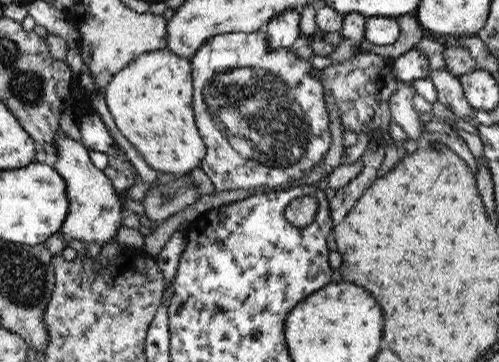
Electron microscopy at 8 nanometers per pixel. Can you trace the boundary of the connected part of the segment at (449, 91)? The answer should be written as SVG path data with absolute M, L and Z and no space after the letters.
M432 70L428 75L435 85L437 101L449 108L458 119L475 123L474 110L468 104L458 76L444 70Z

